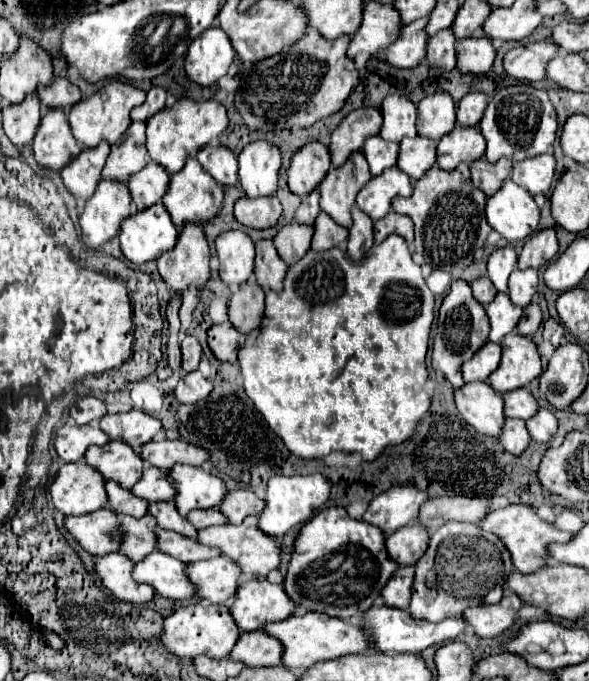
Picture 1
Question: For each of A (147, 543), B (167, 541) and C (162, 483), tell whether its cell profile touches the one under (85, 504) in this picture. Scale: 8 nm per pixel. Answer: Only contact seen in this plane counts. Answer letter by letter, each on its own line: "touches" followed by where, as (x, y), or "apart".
A: apart
B: apart
C: apart

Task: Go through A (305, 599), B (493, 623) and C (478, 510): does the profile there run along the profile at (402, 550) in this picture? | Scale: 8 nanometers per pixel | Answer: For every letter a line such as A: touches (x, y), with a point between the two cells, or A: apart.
A: touches (386, 553)
B: apart
C: touches (422, 527)

